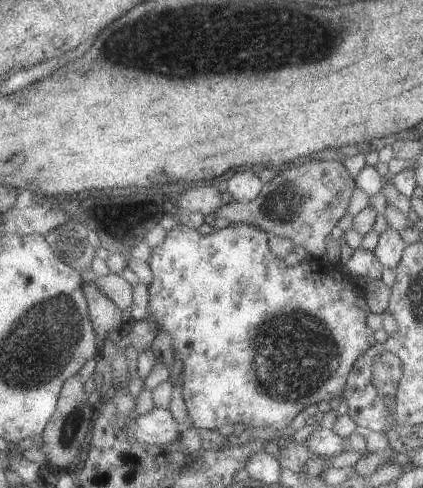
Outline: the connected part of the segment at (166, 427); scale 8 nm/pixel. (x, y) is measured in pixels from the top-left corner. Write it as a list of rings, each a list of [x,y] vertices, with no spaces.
[[[154,407],[149,413],[138,415],[138,419],[130,423],[128,435],[134,441],[154,447],[170,443],[180,444],[184,427],[170,409]]]

